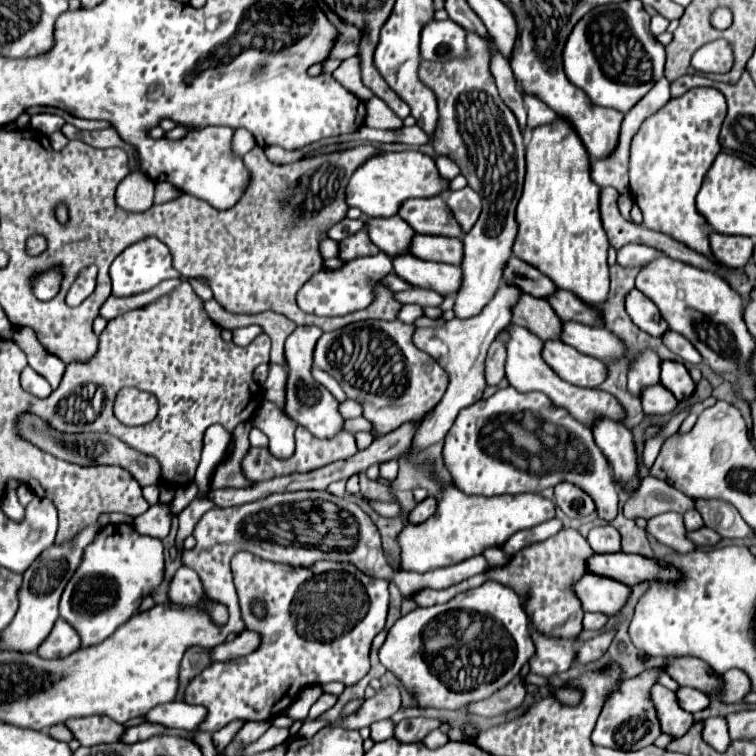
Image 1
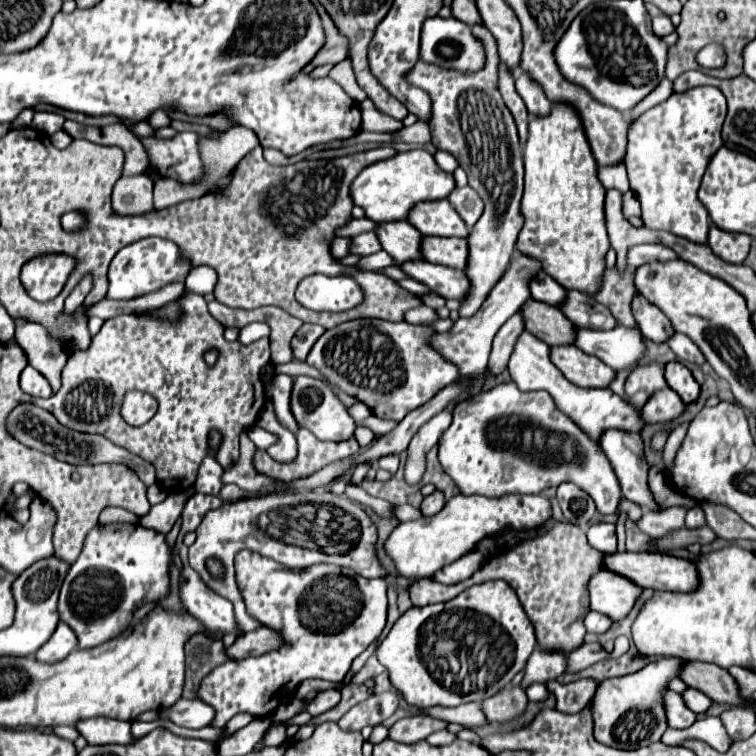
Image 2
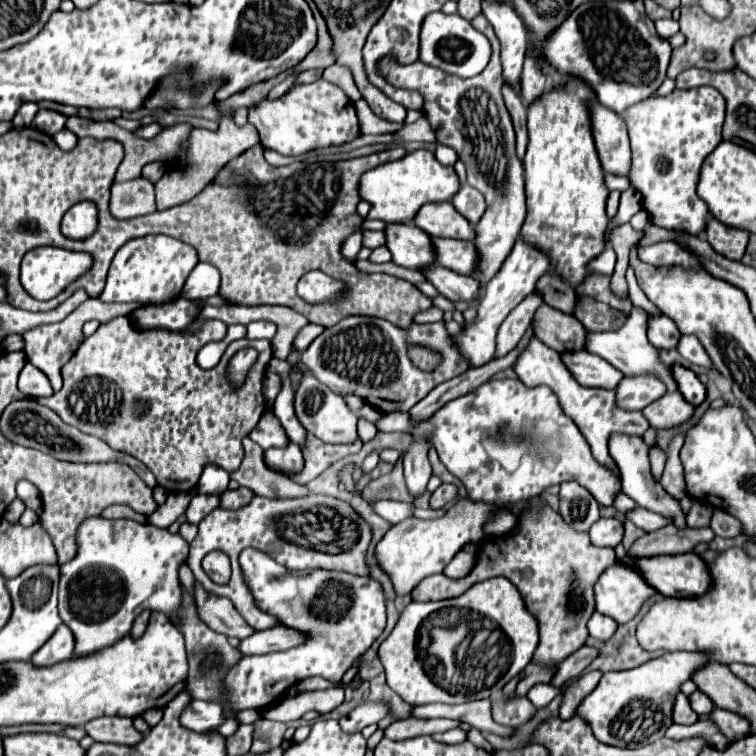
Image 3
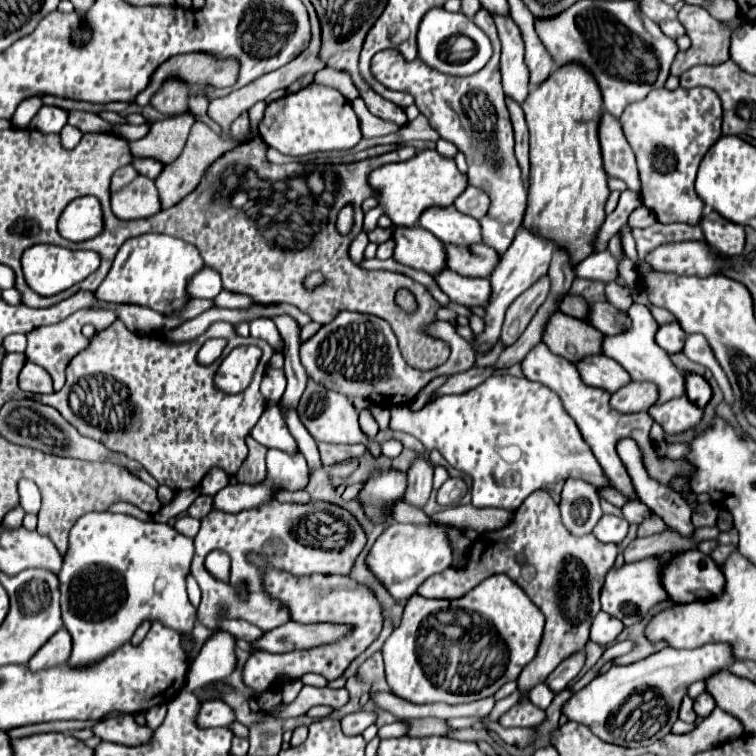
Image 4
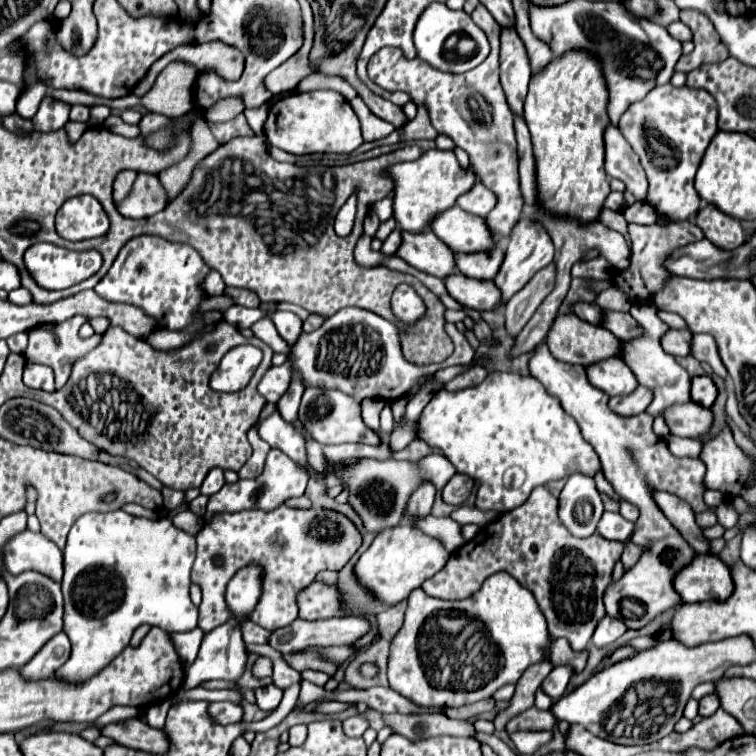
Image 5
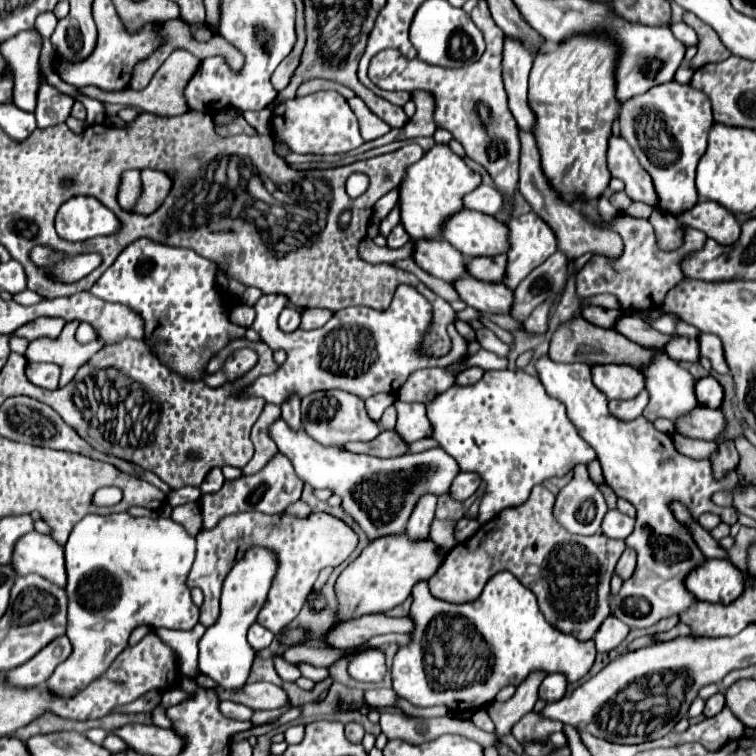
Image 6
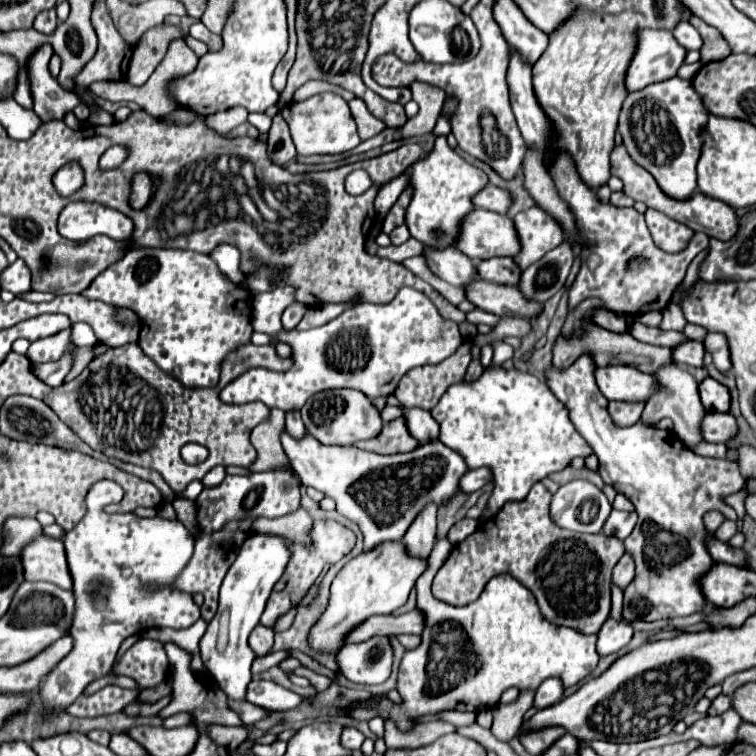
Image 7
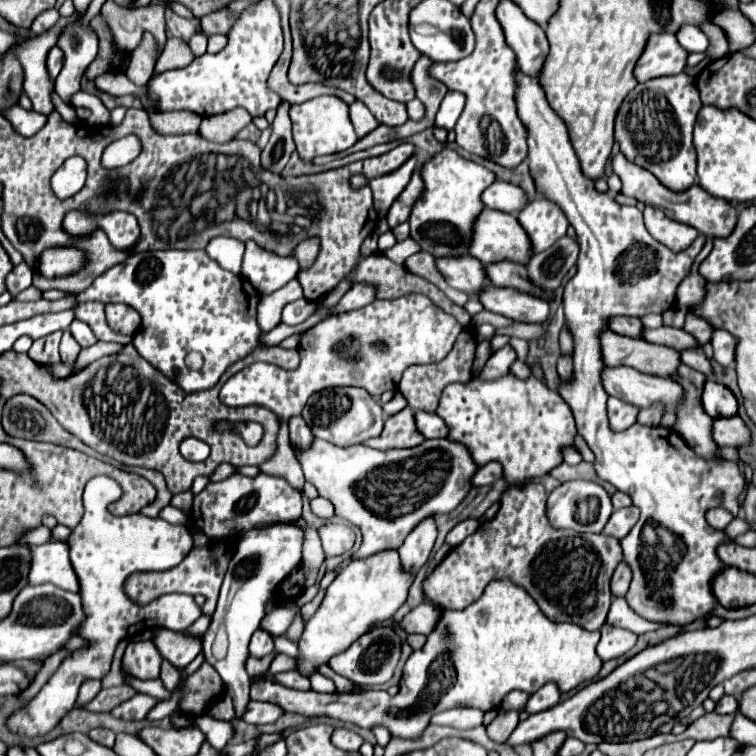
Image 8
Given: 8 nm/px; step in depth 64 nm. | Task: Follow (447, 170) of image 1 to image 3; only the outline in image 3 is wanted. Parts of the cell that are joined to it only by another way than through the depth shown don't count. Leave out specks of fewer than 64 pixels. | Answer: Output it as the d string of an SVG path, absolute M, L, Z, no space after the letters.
M438 144L438 148L436 148L436 158L438 158L442 164L446 164L446 166L452 166L452 164L458 160L456 150L454 150L454 148L448 148L446 144Z

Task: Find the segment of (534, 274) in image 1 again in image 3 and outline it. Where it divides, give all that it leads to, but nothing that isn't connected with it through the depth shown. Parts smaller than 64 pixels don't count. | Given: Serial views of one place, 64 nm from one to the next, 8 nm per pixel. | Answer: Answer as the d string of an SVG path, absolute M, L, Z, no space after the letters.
M542 276L536 284L536 290L544 294L544 302L560 312L572 314L576 308L576 300L578 296L574 294L574 288L570 284L564 284L562 280L558 280L556 276Z

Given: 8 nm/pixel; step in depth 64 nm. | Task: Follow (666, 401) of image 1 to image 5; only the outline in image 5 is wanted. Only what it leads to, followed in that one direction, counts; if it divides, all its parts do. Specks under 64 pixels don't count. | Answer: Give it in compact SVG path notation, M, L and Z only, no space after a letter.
M694 402L668 408L664 418L674 436L702 438L712 430L712 410L700 408L700 404Z

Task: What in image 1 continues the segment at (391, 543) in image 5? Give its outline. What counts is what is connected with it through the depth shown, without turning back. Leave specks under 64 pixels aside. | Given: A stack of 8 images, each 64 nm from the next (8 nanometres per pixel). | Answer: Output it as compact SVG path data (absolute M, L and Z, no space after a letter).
M448 488L442 498L438 498L438 510L434 516L430 516L422 524L406 522L406 526L400 530L396 542L400 546L400 566L406 572L428 572L442 566L458 564L470 556L482 554L488 546L502 546L514 532L534 528L546 520L554 518L554 502L544 498L542 494L520 494L520 496L468 496L460 492L458 488Z

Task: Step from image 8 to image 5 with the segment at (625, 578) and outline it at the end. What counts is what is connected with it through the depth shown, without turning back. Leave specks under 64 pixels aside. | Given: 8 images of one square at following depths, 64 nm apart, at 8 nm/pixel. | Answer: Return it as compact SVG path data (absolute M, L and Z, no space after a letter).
M628 542L628 544L626 544L626 548L624 548L624 554L622 554L624 570L626 570L626 568L632 568L632 566L638 562L638 558L640 558L640 548L638 548L636 544Z

